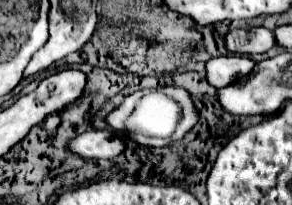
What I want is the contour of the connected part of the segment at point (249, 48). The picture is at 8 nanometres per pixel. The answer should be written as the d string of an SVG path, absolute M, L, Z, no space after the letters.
M232 28L224 36L226 50L232 54L256 54L256 52L268 52L274 48L274 38L272 32L266 28Z

